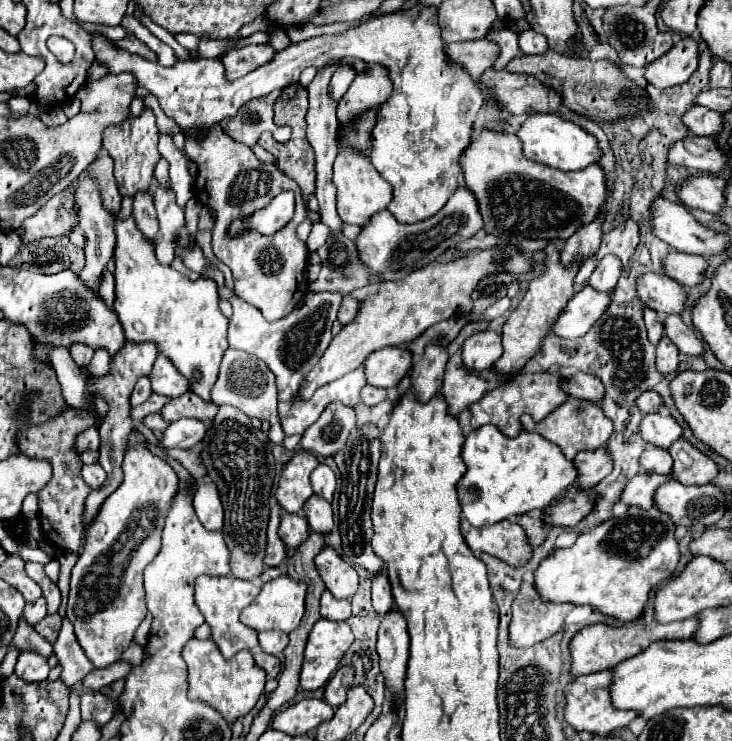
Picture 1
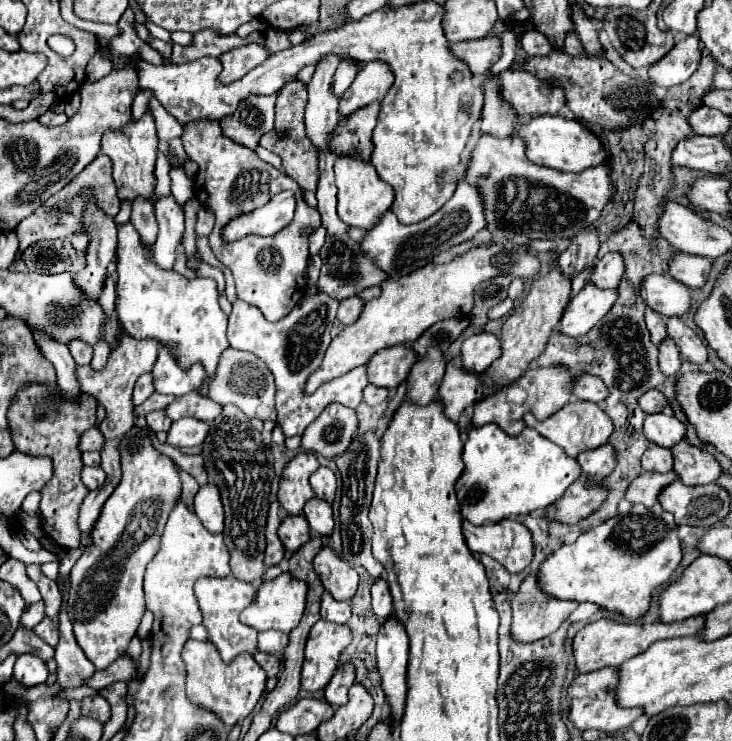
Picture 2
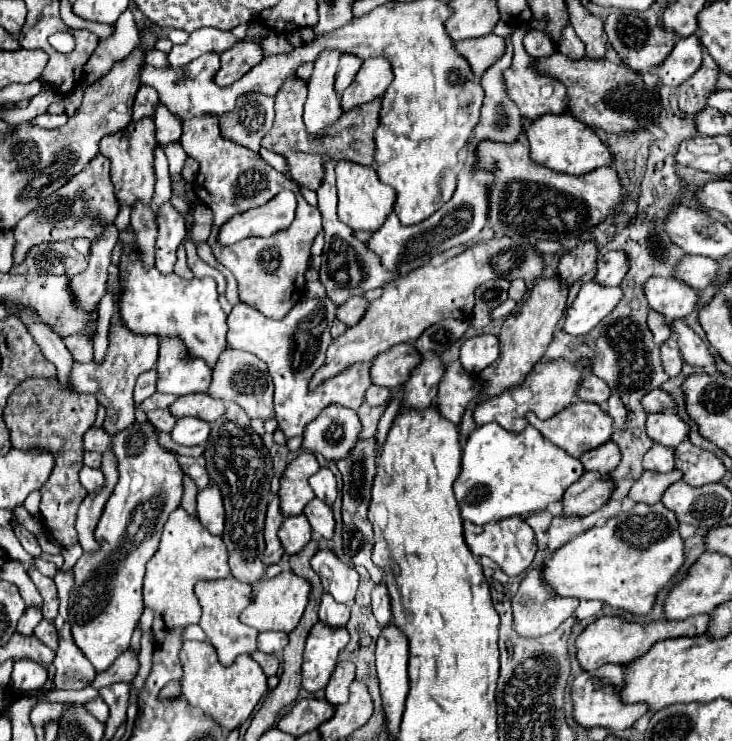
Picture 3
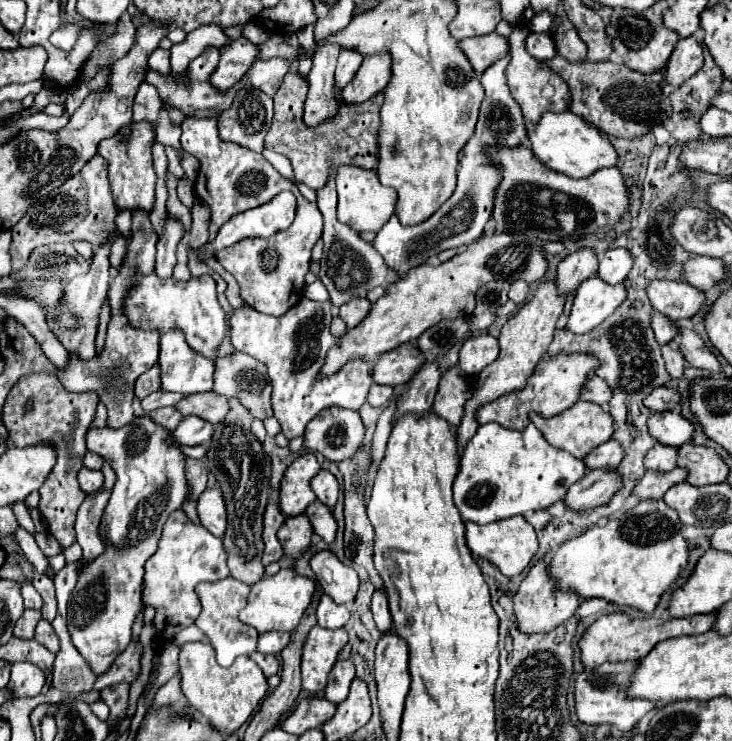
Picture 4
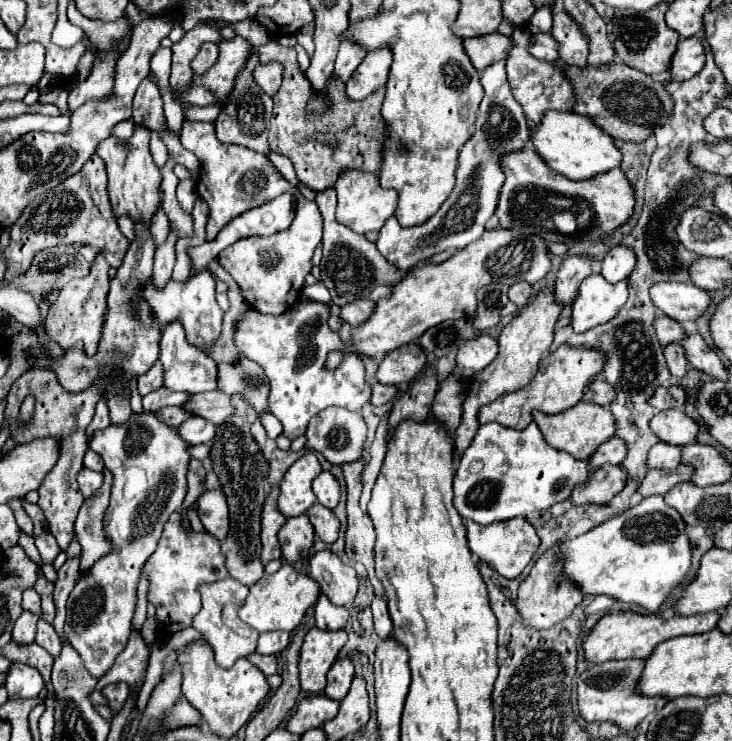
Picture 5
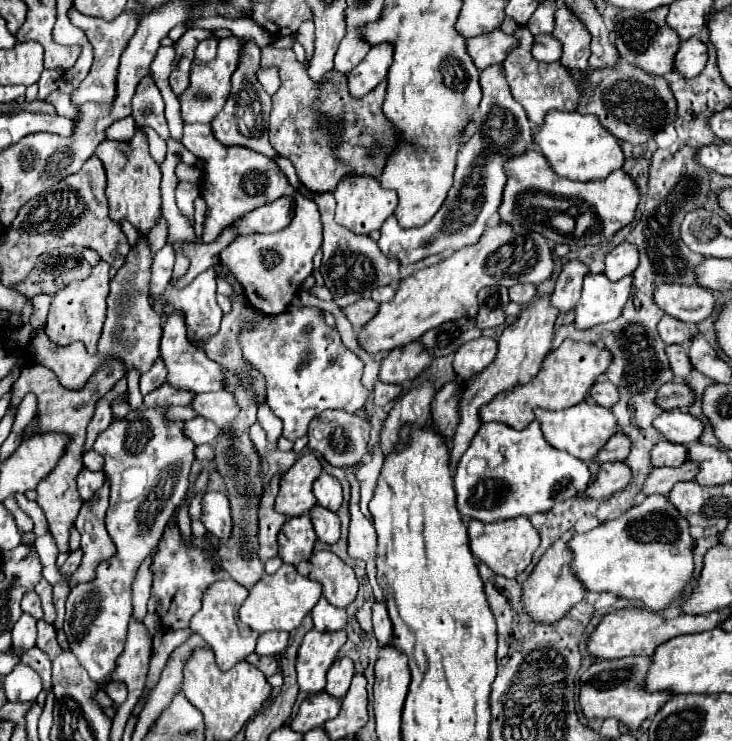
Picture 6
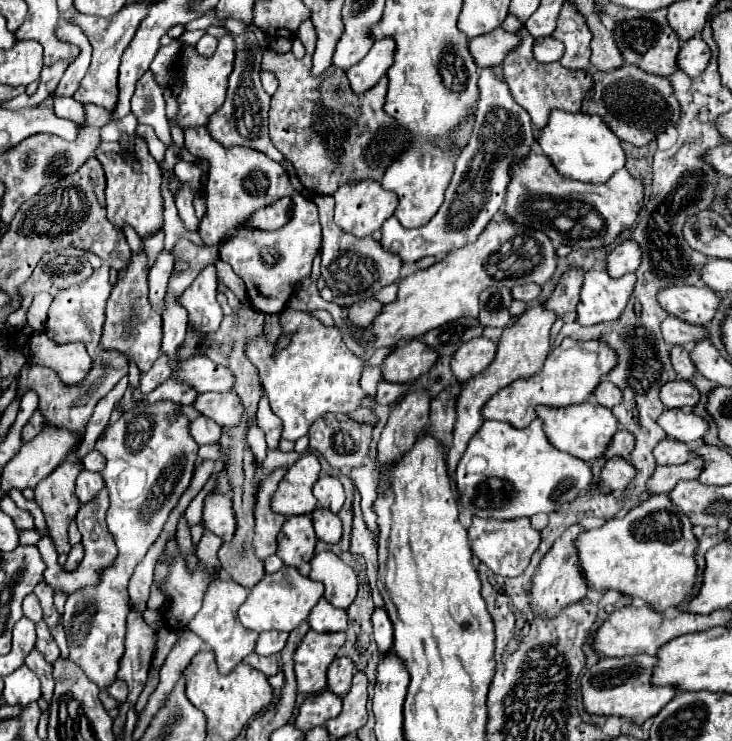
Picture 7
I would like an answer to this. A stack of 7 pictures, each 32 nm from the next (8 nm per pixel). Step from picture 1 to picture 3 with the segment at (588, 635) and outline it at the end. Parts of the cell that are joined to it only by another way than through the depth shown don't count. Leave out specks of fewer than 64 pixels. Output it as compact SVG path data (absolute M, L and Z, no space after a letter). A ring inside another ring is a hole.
M602 616L596 622L588 624L576 638L576 658L582 670L592 672L604 664L626 664L630 658L638 658L650 650L650 646L658 640L680 638L680 636L700 636L708 628L708 616L692 616L678 622L666 620L648 620L648 622L628 622L616 616Z

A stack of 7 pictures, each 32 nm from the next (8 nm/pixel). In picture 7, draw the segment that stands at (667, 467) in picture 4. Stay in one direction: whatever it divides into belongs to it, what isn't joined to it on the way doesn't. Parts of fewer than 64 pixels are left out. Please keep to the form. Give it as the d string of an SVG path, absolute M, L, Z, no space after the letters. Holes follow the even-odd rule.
M664 438L654 448L654 460L658 466L678 466L690 460L690 448L682 442L670 442L668 438Z

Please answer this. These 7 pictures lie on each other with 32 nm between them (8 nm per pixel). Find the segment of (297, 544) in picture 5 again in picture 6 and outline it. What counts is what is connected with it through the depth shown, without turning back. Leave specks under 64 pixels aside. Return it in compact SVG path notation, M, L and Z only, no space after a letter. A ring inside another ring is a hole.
M294 516L294 518L288 518L286 524L282 526L280 534L278 534L278 544L282 544L280 548L280 558L288 564L298 564L302 560L308 560L312 556L312 548L314 548L314 542L316 542L316 534L314 534L314 528L312 528L312 522L308 516Z

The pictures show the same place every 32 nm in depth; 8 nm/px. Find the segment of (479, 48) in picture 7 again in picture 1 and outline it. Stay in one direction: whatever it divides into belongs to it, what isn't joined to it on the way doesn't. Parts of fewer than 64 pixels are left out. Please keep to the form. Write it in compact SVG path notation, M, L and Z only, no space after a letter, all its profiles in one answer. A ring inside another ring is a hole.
M482 38L478 42L450 44L444 48L444 52L450 62L460 64L474 80L478 80L484 70L492 68L498 58L498 46L494 46L488 38Z

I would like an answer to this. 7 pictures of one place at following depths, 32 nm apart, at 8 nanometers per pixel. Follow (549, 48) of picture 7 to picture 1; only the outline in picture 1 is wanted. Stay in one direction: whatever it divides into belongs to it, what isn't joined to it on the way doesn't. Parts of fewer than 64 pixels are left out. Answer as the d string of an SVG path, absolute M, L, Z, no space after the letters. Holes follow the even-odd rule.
M524 30L518 34L518 46L522 50L522 54L544 54L548 50L546 46L546 38L542 38L542 34L534 32L534 30Z

